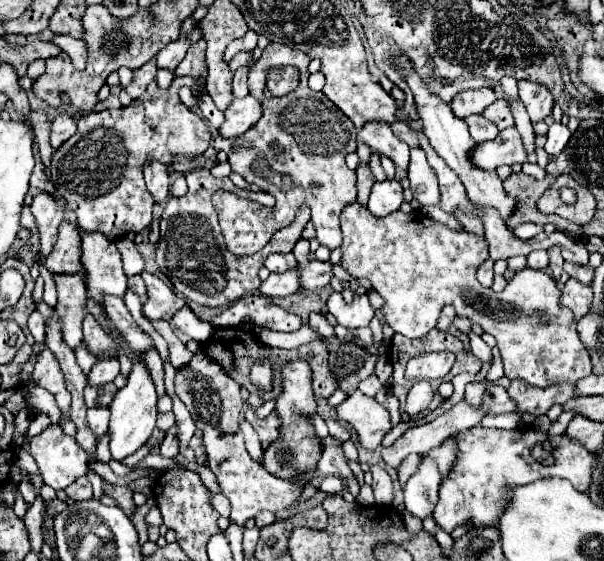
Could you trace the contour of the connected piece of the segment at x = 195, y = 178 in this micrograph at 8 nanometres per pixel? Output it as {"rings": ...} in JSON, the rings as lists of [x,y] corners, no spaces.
{"rings":[[[192,170],[186,174],[186,180],[188,180],[188,194],[182,198],[170,198],[164,208],[164,214],[160,220],[160,242],[156,250],[156,262],[160,270],[170,278],[172,286],[184,298],[198,302],[202,306],[222,308],[258,290],[258,270],[262,268],[268,254],[292,252],[306,222],[310,220],[310,208],[304,204],[300,208],[300,214],[296,214],[292,228],[284,228],[272,236],[272,240],[264,246],[264,258],[262,258],[262,252],[256,252],[252,256],[234,256],[232,252],[226,250],[222,234],[218,230],[218,220],[216,220],[218,214],[212,206],[212,194],[216,190],[228,190],[236,196],[242,196],[260,204],[272,204],[270,194],[240,190],[232,184],[230,178],[222,178],[222,180],[214,178],[208,170]]]}

